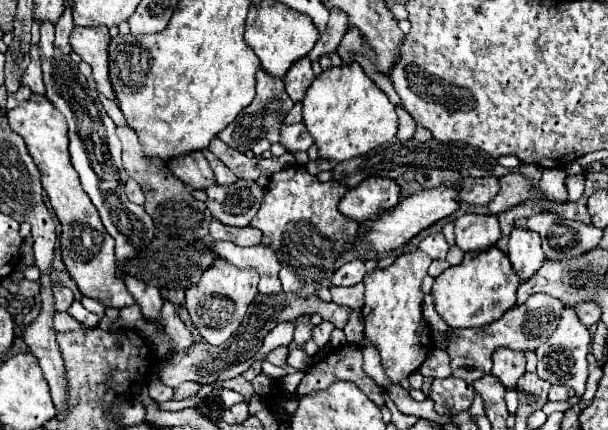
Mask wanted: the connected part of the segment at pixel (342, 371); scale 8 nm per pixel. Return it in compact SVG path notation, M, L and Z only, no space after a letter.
M343 346L337 350L331 350L325 360L319 360L317 364L311 364L303 376L303 380L297 386L297 394L305 396L315 390L325 390L333 382L347 380L359 386L361 392L365 392L367 398L371 398L377 406L383 406L381 388L369 378L361 368L361 348L359 346Z

